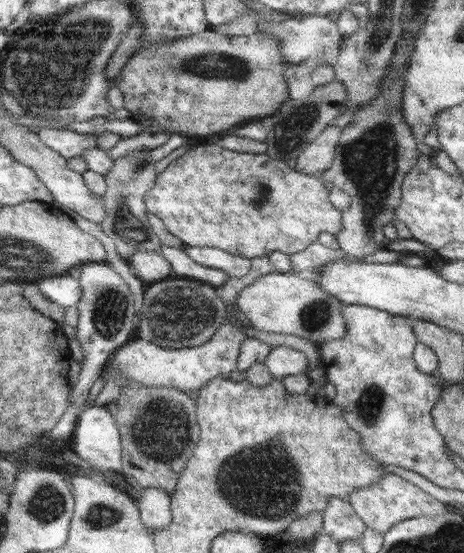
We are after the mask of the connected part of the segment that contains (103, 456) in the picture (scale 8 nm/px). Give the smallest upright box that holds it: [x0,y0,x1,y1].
[72,405,122,473]

